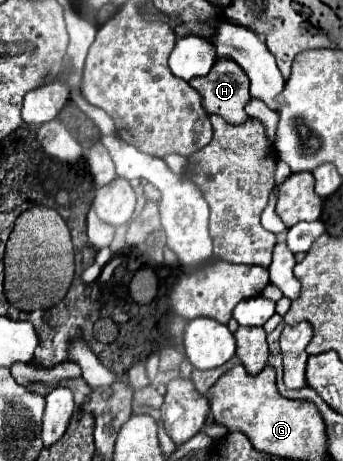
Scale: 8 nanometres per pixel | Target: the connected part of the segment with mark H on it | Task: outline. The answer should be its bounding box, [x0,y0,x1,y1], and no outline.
[188,61,250,125]

